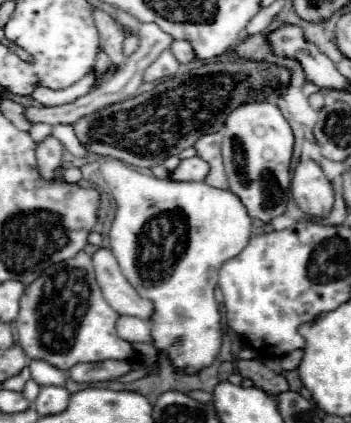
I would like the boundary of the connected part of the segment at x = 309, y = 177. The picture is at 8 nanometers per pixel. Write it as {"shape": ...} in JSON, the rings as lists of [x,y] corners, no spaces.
{"shape":[[[301,160],[293,172],[291,194],[299,210],[313,218],[327,218],[333,208],[333,188],[315,160]]]}

